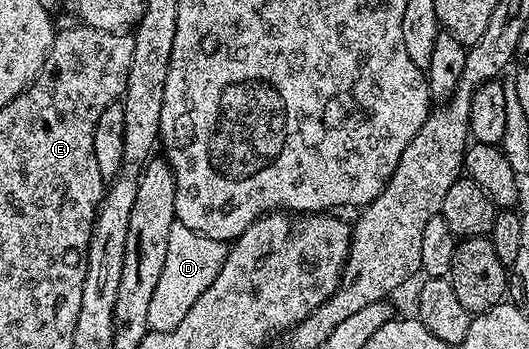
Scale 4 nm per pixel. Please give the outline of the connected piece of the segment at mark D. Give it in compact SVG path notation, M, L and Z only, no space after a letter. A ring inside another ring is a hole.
M176 223L169 230L169 250L165 253L165 270L161 270L161 279L157 281L157 290L153 290L153 302L149 302L148 329L152 332L172 332L189 314L189 306L209 290L213 278L221 270L227 257L228 245L222 240L210 240L185 225Z

